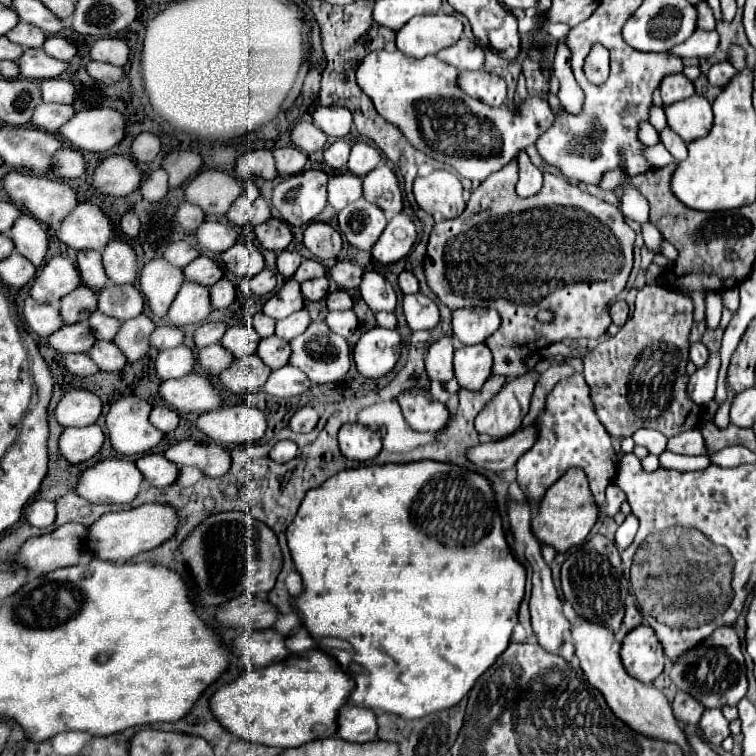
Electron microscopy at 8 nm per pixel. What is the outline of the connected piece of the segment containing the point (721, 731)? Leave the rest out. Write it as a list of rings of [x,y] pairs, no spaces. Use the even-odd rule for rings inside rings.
[[[706,709],[700,719],[700,729],[704,731],[704,737],[712,745],[720,745],[728,735],[728,721],[722,715],[722,709]]]

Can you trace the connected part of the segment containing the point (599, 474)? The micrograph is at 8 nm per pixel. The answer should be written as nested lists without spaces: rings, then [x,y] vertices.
[[[580,373],[572,375],[570,379],[560,381],[554,391],[548,395],[546,409],[538,417],[540,437],[530,451],[526,451],[518,463],[518,485],[530,501],[538,501],[544,497],[546,489],[558,481],[570,467],[584,469],[594,503],[602,507],[604,503],[604,489],[614,481],[618,471],[618,455],[612,449],[610,435],[602,427],[600,419],[594,413],[594,405],[590,399],[590,387],[586,385]]]

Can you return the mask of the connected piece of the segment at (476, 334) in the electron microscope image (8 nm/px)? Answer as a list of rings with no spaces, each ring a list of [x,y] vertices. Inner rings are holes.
[[[468,307],[452,311],[452,333],[464,345],[484,343],[500,325],[500,315],[486,307]]]

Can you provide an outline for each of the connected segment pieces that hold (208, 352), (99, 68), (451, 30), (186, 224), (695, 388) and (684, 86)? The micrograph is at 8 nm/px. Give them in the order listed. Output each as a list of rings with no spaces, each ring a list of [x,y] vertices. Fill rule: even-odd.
[[[214,343],[210,347],[200,349],[196,355],[196,361],[206,373],[220,375],[224,371],[224,367],[230,367],[234,357],[230,353],[226,353],[226,349],[220,343]]]
[[[88,61],[86,63],[86,71],[92,79],[104,83],[104,85],[112,85],[116,81],[120,81],[122,77],[122,67],[114,67],[110,63],[98,63],[98,61]]]
[[[418,15],[396,31],[396,47],[410,57],[436,55],[462,37],[462,23],[452,15]]]
[[[184,201],[184,203],[176,209],[176,215],[174,215],[174,217],[176,217],[176,221],[182,225],[184,231],[192,233],[192,231],[196,231],[196,229],[200,227],[200,223],[204,221],[204,211],[202,211],[200,207]]]
[[[718,351],[708,355],[708,361],[704,367],[700,367],[694,375],[690,375],[688,383],[688,395],[696,405],[706,405],[714,399],[718,381]]]
[[[682,73],[666,75],[660,83],[660,93],[662,93],[664,107],[666,107],[668,103],[682,101],[682,99],[694,95],[694,83],[690,79],[686,79]]]

